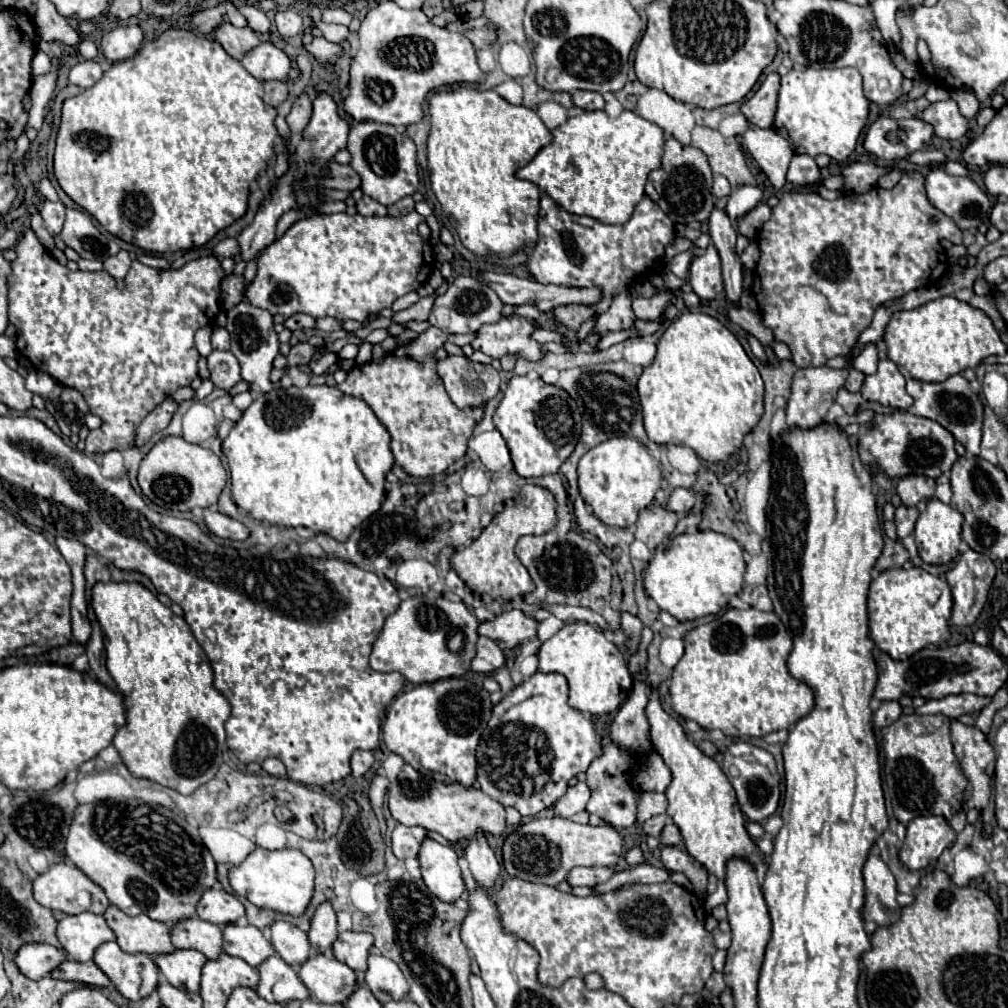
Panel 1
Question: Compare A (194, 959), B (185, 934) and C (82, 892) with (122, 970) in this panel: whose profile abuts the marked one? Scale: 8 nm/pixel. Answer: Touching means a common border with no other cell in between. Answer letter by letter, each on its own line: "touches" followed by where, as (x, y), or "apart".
A: touches (157, 967)
B: apart
C: apart

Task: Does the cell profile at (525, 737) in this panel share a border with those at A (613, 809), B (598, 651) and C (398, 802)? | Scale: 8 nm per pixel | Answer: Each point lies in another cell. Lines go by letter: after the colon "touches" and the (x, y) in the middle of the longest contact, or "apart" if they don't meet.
A: touches (598, 755)
B: touches (567, 685)
C: touches (490, 797)

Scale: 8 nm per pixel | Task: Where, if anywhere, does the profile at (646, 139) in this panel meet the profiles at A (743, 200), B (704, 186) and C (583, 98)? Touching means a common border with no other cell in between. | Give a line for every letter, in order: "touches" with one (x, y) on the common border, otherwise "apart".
A: apart
B: touches (655, 168)
C: touches (591, 110)

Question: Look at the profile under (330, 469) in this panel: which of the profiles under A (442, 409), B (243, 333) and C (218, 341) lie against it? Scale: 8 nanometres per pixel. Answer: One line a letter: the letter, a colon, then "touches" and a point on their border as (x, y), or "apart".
A: touches (374, 414)
B: touches (264, 392)
C: apart

